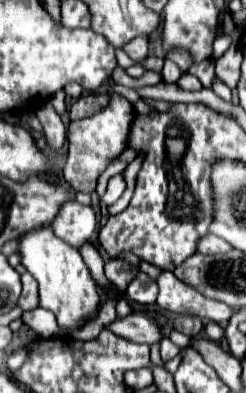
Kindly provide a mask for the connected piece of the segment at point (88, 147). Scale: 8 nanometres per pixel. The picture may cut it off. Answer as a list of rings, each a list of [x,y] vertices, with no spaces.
[[[113,93],[111,101],[105,109],[101,109],[93,117],[85,117],[85,119],[69,123],[69,129],[67,129],[69,151],[67,151],[67,163],[63,167],[63,175],[65,175],[65,181],[75,191],[93,193],[99,175],[107,169],[111,159],[115,159],[117,155],[121,155],[125,151],[133,113],[135,113],[135,109],[131,107],[131,103],[125,97]]]

